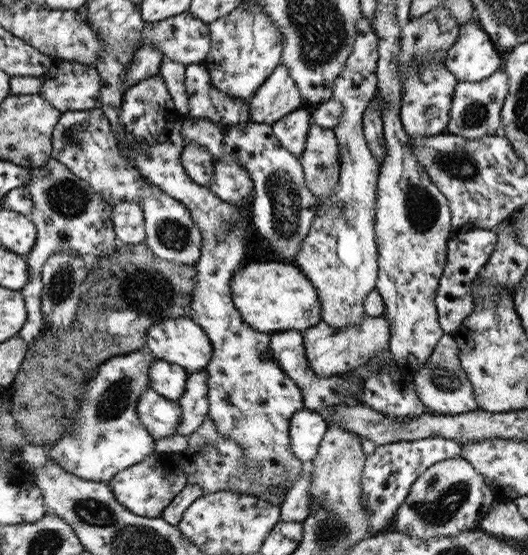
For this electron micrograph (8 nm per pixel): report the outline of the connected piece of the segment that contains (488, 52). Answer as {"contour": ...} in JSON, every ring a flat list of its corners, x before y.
{"contour":[[473,18,460,27,459,38,446,51,444,64,459,82,478,82,502,69,504,55]]}

